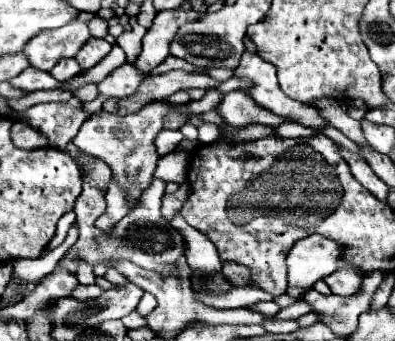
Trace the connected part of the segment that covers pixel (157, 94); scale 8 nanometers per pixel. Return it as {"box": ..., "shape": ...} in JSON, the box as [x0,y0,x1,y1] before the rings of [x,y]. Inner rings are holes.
{"box":[115,70,221,114],"shape":[[[171,70],[167,74],[149,76],[147,82],[143,82],[143,86],[139,86],[137,94],[117,102],[115,114],[133,114],[135,110],[139,110],[139,106],[153,102],[153,100],[165,100],[167,96],[171,96],[183,88],[209,90],[209,88],[217,88],[219,84],[221,84],[219,80],[215,80],[207,74],[189,74],[183,70]]]}

